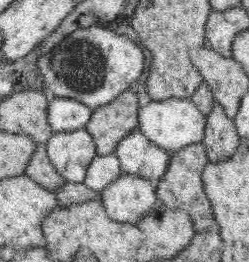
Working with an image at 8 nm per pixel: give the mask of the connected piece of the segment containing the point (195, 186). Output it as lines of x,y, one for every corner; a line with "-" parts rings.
192,143
182,150
170,153
170,163
167,164
166,173
160,177
155,185
157,199
166,203
166,207
183,207
186,213
192,217
194,225
200,231
206,231
210,227
210,219
214,219
210,211
210,201
204,192
202,183
202,169
206,165
207,153
202,143

